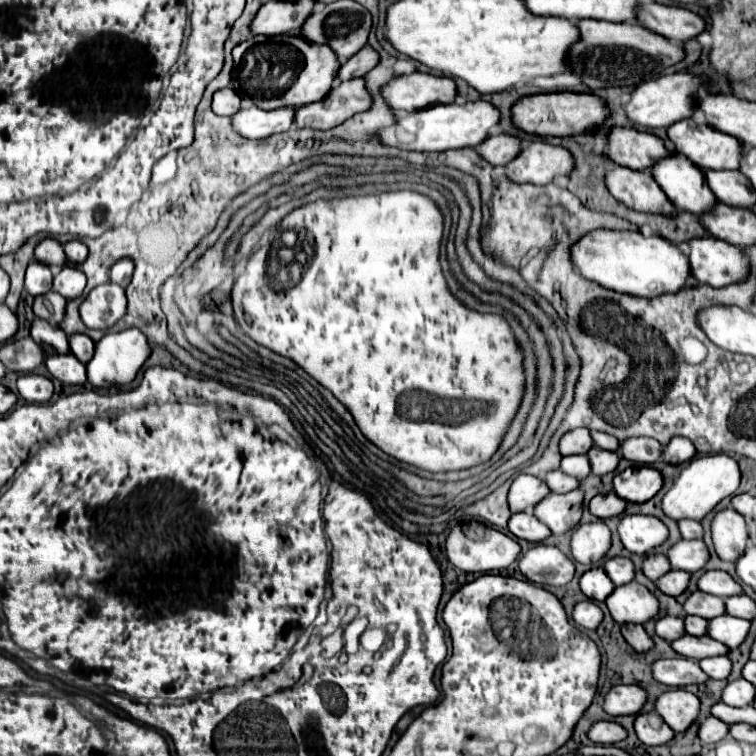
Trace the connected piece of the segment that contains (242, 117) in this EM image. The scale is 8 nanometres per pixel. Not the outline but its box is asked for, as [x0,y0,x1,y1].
[233,98,295,139]

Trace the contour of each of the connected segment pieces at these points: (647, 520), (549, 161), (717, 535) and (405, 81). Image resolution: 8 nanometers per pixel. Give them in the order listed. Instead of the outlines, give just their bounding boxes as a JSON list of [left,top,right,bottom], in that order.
[[619,515,669,555],[507,141,575,185],[713,509,747,561],[383,73,457,111]]

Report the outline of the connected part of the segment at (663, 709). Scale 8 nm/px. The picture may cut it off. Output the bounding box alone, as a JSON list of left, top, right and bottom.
[655,689,701,733]

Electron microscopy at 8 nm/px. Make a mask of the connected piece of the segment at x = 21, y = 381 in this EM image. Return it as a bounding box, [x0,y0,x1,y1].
[17,373,53,403]

